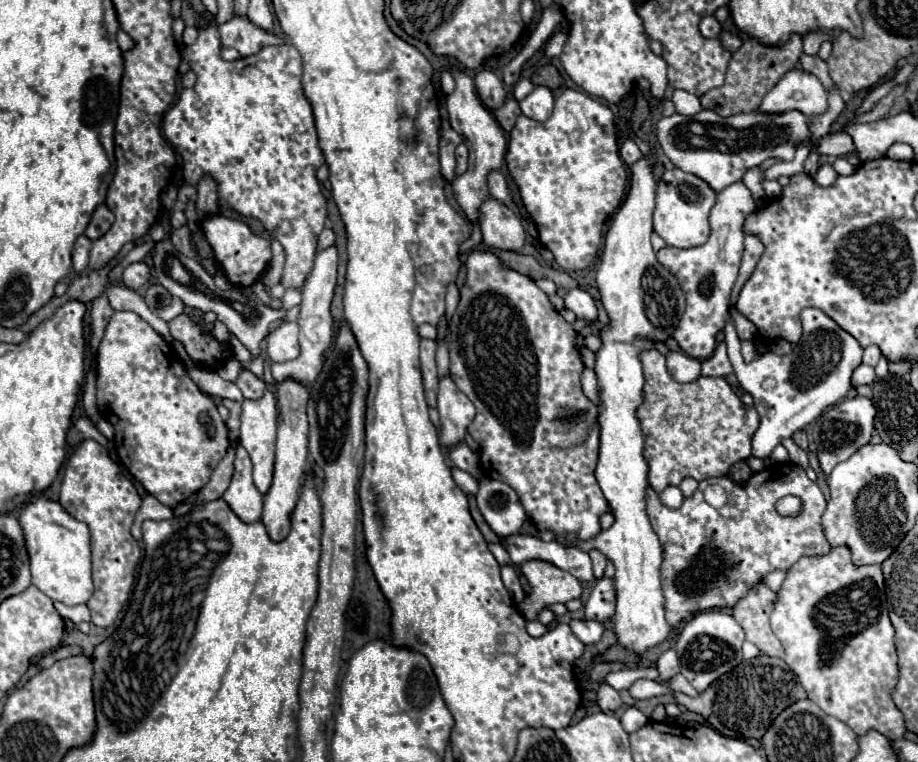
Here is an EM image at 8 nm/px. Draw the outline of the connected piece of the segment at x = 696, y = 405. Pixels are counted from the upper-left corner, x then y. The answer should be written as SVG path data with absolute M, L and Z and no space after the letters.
M656 349L642 353L644 365L644 393L646 399L638 409L638 419L642 423L642 431L646 437L644 457L648 461L648 483L656 493L662 493L668 485L680 485L682 479L694 477L696 481L704 481L708 477L728 475L730 465L750 457L750 441L754 431L760 425L760 415L754 406L744 405L740 397L730 389L730 385L722 377L698 377L692 383L678 383L670 377L664 355Z

